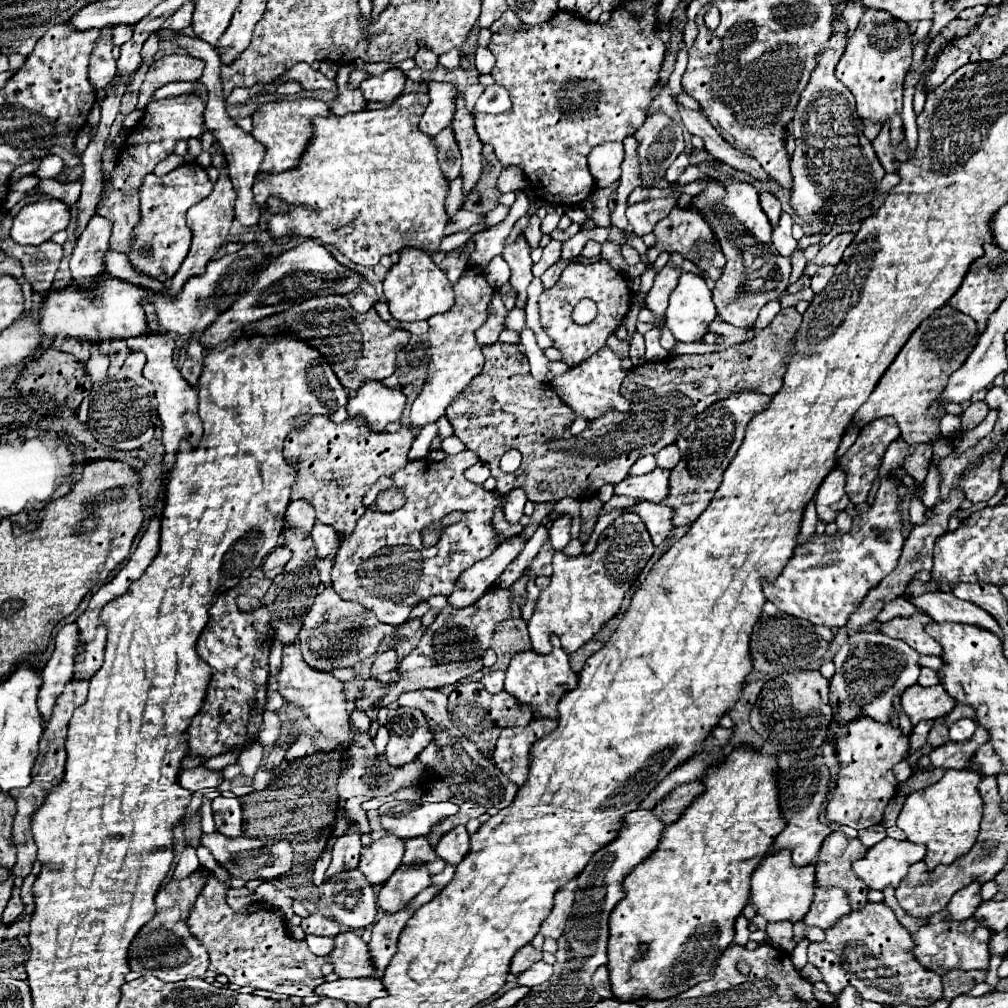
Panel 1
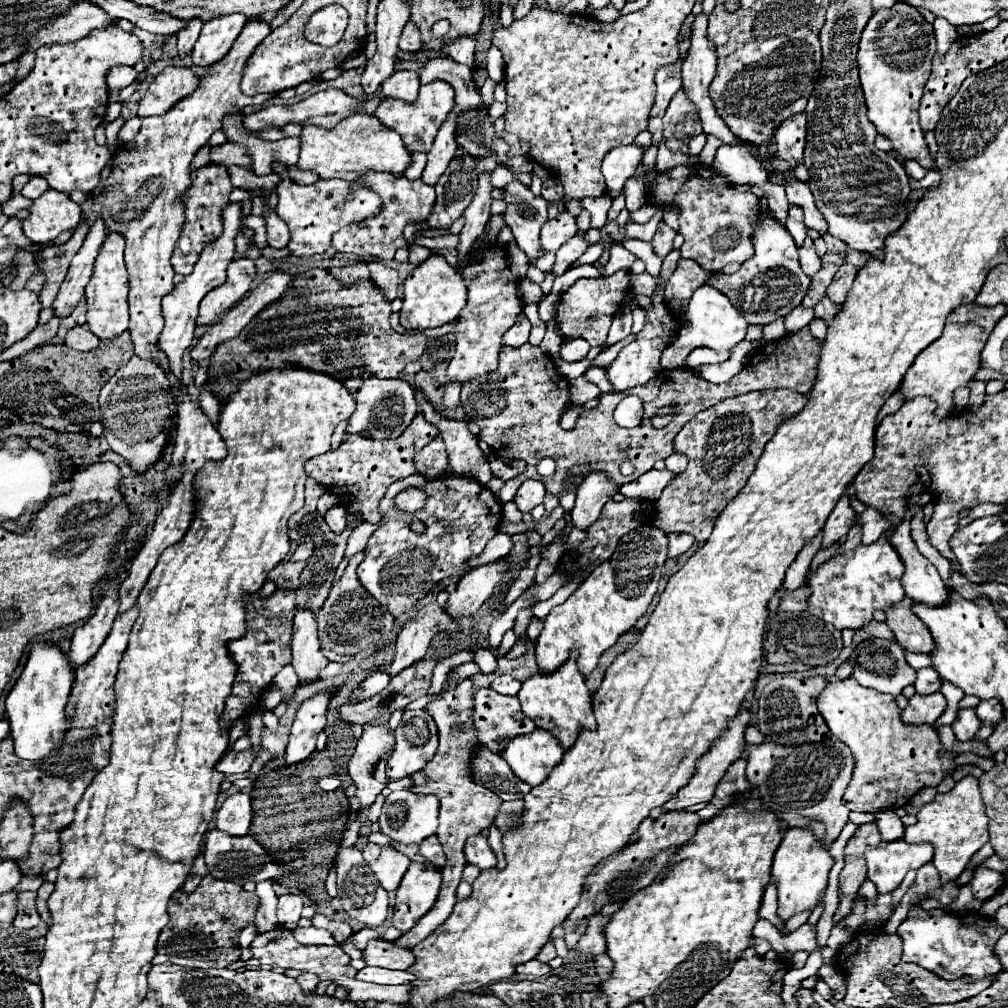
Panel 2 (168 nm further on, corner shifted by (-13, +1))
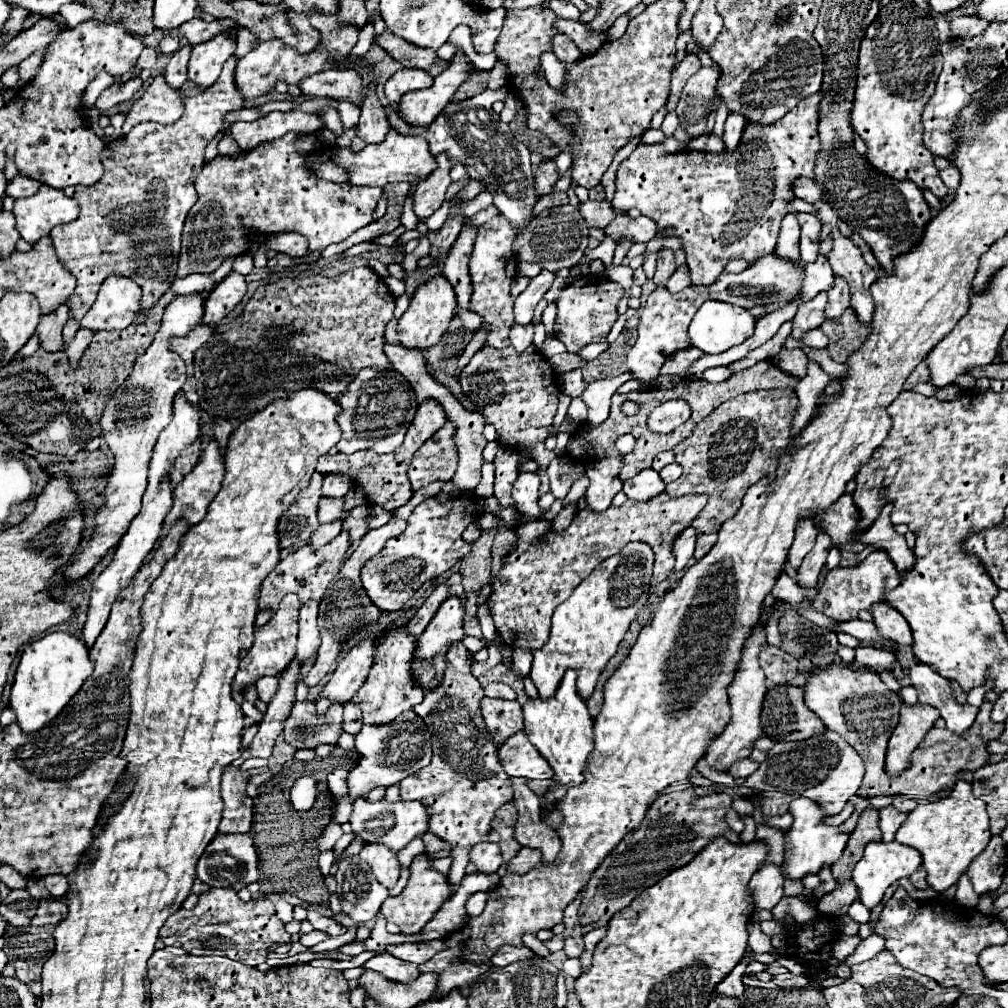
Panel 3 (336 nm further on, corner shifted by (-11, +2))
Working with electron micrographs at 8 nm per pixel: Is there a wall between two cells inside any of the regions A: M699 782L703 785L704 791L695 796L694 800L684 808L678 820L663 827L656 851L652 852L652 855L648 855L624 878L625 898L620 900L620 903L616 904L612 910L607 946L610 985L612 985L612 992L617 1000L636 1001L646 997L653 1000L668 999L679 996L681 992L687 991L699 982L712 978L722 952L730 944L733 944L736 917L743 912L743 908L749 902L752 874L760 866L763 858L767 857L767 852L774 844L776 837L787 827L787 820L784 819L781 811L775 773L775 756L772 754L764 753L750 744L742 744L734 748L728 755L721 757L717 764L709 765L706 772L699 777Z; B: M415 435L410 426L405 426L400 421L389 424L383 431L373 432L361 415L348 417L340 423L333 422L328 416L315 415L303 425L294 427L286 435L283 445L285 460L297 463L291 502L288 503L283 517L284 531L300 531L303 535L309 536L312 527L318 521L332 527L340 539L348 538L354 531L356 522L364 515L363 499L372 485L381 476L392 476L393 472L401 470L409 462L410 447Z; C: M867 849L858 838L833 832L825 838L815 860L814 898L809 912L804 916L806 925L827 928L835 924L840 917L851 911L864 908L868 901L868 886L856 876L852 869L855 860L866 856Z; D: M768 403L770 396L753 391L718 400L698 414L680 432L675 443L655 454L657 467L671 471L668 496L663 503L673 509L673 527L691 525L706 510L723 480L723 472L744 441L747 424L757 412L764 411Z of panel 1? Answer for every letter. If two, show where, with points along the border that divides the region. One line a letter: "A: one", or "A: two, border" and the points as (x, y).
A: one
B: two, border (291, 501), (305, 500), (313, 508), (316, 520)
C: two, border (815, 885), (841, 889), (845, 893), (846, 900), (852, 910)
D: two, border (675, 442), (680, 456), (671, 470)

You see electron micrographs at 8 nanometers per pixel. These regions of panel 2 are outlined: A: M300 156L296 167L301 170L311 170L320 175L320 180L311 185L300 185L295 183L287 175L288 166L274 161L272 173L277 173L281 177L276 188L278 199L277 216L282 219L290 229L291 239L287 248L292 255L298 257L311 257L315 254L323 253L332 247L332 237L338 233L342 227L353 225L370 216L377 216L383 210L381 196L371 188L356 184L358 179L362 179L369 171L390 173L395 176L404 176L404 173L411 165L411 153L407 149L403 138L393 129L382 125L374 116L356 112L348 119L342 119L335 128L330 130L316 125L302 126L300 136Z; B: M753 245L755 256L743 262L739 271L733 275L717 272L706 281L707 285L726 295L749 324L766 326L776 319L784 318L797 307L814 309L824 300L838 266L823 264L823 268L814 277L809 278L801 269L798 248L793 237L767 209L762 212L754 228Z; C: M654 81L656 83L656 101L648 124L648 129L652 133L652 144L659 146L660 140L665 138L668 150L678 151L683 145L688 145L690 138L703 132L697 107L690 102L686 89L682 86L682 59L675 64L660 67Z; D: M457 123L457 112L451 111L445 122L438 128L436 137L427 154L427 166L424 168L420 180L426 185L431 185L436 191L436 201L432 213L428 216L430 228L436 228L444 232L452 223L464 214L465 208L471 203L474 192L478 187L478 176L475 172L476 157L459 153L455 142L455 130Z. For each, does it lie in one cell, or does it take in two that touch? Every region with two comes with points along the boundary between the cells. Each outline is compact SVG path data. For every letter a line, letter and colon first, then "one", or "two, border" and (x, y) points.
A: two, border (320, 179), (337, 177), (354, 183)
B: two, border (812, 278), (805, 292), (800, 305)
C: two, border (681, 85), (672, 95), (662, 117), (663, 137)
D: two, border (459, 153), (450, 161), (434, 187)

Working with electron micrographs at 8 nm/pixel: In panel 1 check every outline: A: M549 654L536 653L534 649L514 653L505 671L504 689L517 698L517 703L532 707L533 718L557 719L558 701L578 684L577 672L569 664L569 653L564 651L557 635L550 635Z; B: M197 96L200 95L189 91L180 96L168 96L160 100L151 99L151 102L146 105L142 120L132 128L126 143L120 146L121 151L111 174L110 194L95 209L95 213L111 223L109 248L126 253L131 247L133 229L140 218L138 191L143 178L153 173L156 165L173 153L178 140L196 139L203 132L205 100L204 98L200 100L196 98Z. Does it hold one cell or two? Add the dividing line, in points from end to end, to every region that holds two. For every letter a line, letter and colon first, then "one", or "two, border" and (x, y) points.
A: one
B: one

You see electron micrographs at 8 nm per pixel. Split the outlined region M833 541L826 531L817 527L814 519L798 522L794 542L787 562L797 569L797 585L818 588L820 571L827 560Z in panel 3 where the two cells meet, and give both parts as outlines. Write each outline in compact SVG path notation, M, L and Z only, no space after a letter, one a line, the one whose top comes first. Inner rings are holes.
M814 519L798 522L798 529L796 529L794 542L791 545L787 559L787 562L793 568L799 569L805 556L814 548L818 529L819 527L815 524Z
M822 528L818 529L814 548L805 556L801 566L797 569L797 585L803 588L818 588L818 579L820 579L820 571L827 560L827 554L832 546L833 541L826 531Z

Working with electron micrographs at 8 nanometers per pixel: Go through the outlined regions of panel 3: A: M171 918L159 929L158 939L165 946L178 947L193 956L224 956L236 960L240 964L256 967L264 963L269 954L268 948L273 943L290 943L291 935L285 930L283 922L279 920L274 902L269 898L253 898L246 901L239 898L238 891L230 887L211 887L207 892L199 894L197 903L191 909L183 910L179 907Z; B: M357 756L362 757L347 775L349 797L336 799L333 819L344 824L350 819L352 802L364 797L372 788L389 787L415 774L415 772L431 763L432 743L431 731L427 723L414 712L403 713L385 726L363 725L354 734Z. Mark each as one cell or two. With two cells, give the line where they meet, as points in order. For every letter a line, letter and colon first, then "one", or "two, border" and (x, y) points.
A: one
B: one

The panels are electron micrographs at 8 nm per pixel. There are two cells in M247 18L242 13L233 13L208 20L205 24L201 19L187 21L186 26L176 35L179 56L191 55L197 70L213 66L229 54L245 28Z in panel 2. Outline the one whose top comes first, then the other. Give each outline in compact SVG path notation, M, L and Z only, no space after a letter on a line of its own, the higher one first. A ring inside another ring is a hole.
M233 13L203 24L193 52L190 53L195 68L199 70L200 67L213 66L224 59L245 28L247 18L242 13Z
M193 19L187 21L186 26L177 32L177 48L179 49L178 54L181 58L193 52L202 27L203 23L201 19Z

